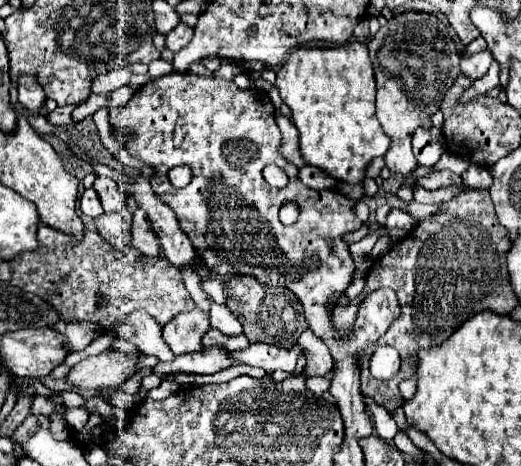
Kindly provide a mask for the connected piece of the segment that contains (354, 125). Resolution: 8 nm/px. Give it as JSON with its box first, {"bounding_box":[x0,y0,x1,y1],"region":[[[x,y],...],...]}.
{"bounding_box":[255,40,390,184],"region":[[[350,40],[338,48],[296,48],[286,64],[276,72],[274,84],[270,84],[255,72],[256,88],[268,92],[272,87],[280,90],[284,104],[292,110],[292,122],[300,134],[300,154],[306,164],[324,170],[334,180],[346,184],[360,184],[366,178],[366,166],[372,158],[384,156],[390,138],[382,132],[376,118],[376,80],[366,44]]]}

